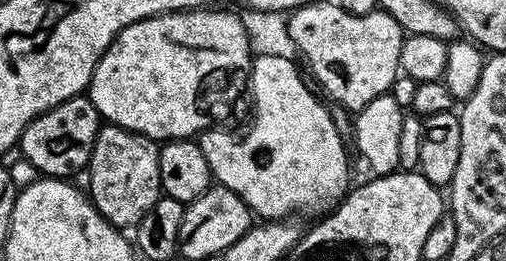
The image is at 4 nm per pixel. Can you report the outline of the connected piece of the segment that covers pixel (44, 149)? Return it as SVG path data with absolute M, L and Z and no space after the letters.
M88 96L72 97L39 115L23 131L19 150L38 169L38 174L49 179L69 179L86 168L93 144L100 131L103 118Z

